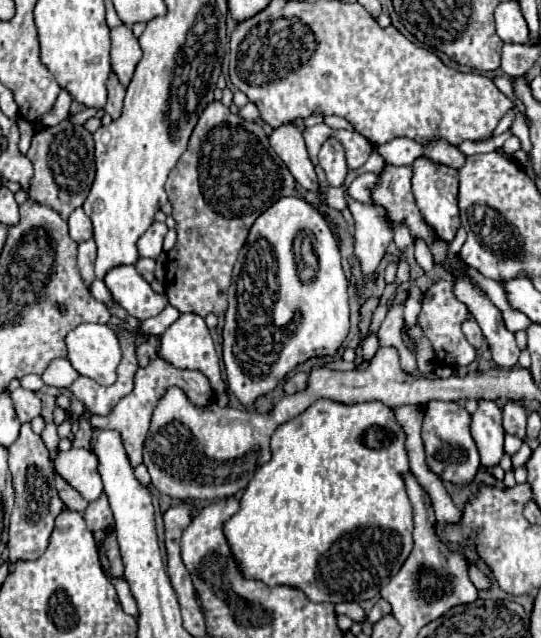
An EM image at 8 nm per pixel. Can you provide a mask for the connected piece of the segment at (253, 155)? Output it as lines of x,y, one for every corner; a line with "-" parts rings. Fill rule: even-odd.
211,102
189,138
187,152
179,158
177,166
169,174
165,190
169,194
169,202
173,204
173,218
177,220
177,242
167,254
169,260
165,274
165,292
169,296
169,304
179,308
183,314
195,312
205,318
213,312
219,316
227,310
231,272
237,262
237,254
247,240
251,224
273,202
295,192
295,178
269,146
267,134
259,124
231,114
223,102

